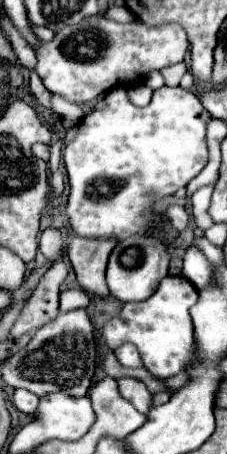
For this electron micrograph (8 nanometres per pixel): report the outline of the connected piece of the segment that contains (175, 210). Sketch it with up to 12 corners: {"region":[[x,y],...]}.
{"region":[[170,205],[164,215],[176,231],[190,221],[188,211],[180,205]]}

